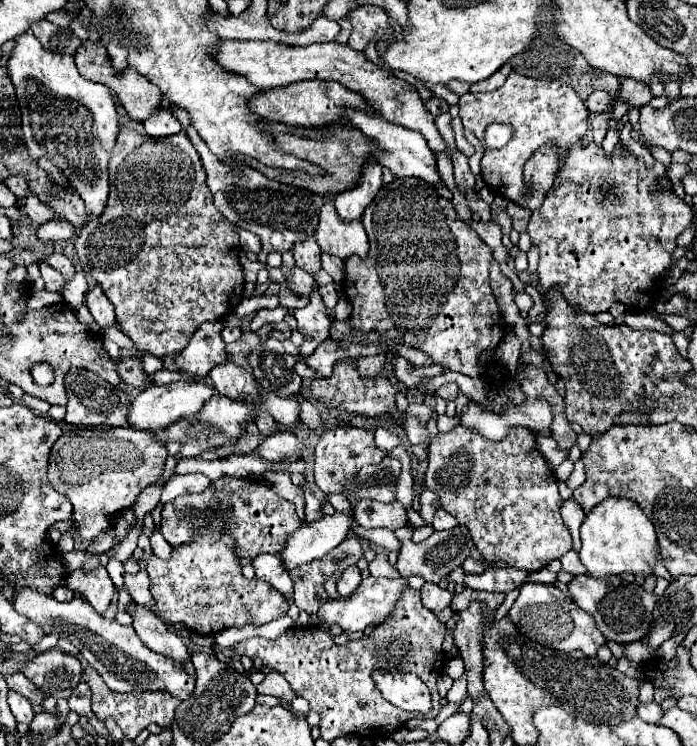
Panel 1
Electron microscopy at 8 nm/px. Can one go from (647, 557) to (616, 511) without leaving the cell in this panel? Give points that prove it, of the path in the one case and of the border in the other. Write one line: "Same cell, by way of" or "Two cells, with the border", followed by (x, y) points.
Same cell, by way of (630, 535)

